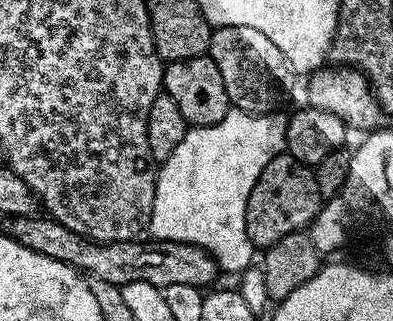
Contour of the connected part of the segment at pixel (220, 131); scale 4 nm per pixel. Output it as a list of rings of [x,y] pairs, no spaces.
[[[230,109],[218,125],[188,130],[178,149],[174,149],[174,153],[170,153],[170,157],[159,164],[151,238],[198,245],[209,251],[216,258],[216,264],[225,272],[246,270],[254,254],[252,242],[246,233],[246,201],[250,201],[250,193],[258,177],[262,177],[262,169],[266,169],[274,157],[285,154],[288,145],[288,115],[280,114],[252,115],[249,111]]]

